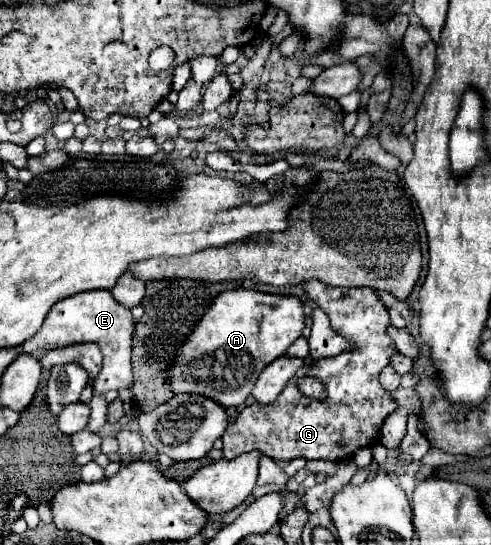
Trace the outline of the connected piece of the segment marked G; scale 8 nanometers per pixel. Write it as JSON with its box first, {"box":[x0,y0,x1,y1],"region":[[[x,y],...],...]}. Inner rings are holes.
{"box":[222,280,398,462],"region":[[[316,280],[304,282],[304,290],[328,314],[332,328],[340,336],[346,336],[354,348],[334,358],[318,360],[314,366],[302,366],[272,404],[248,404],[222,436],[222,452],[226,460],[250,450],[262,450],[266,456],[284,462],[300,456],[306,460],[332,462],[354,458],[356,448],[372,444],[378,438],[384,418],[398,408],[398,404],[378,384],[378,374],[388,366],[396,346],[386,336],[386,326],[390,324],[388,310],[374,290],[334,288]],[[304,376],[318,378],[326,386],[328,398],[316,400],[304,396],[298,388],[298,380]]]}

